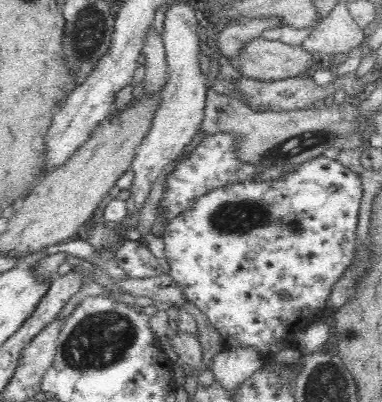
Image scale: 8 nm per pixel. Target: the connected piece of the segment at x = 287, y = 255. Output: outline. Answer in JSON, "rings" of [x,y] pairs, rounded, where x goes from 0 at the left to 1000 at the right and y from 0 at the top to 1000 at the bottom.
{"rings":[[[838,383],[832,391],[780,408],[762,428],[725,448],[644,448],[560,468],[531,488],[516,490],[492,520],[466,532],[432,565],[424,595],[432,604],[432,642],[445,662],[442,682],[466,704],[490,744],[539,784],[555,813],[576,828],[584,871],[660,866],[686,878],[686,891],[702,896],[715,893],[723,878],[741,868],[780,868],[780,823],[806,813],[814,803],[832,801],[851,784],[869,714],[893,692],[903,669],[924,654],[948,480],[948,453],[937,433],[919,428],[882,396],[856,393]]]}

